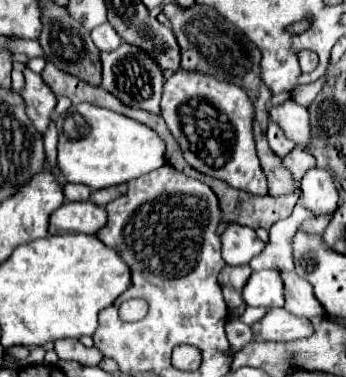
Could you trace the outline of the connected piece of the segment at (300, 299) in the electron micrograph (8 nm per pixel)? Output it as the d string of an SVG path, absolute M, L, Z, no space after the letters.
M280 271L280 275L284 279L284 293L286 293L284 309L286 311L306 319L326 315L326 311L322 311L322 303L318 303L318 299L314 297L310 283L300 279L294 271Z

